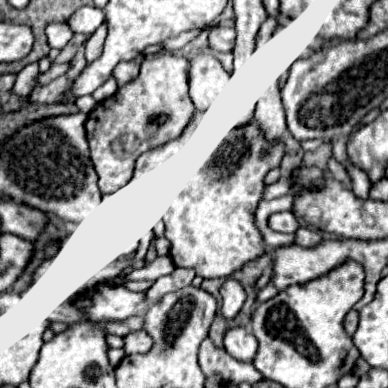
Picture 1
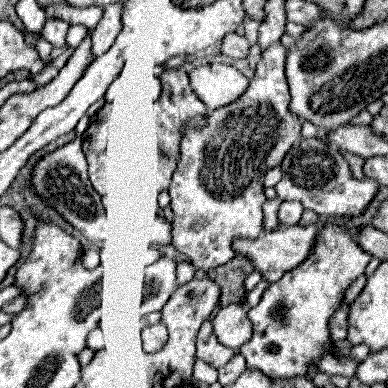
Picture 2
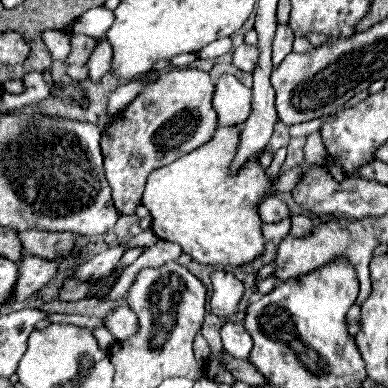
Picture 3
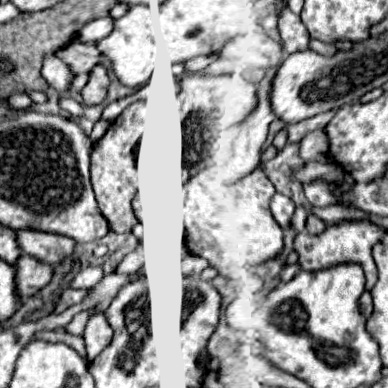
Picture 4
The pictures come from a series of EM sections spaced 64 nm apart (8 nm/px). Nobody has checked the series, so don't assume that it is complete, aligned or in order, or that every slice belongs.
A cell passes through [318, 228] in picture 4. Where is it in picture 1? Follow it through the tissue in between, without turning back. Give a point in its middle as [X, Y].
[307, 237]

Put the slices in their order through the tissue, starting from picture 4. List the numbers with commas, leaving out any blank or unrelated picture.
4, 3, 1, 2

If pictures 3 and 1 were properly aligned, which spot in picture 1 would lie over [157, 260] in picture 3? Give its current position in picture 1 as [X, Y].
[172, 287]

